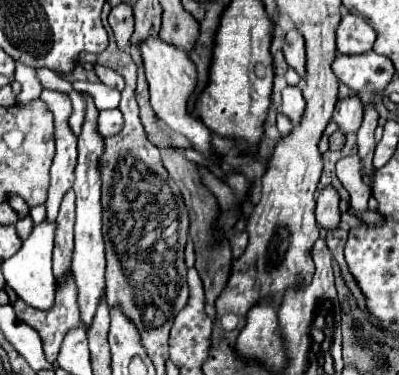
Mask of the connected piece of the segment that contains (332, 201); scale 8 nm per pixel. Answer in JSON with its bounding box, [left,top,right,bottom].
[316,185,340,229]

